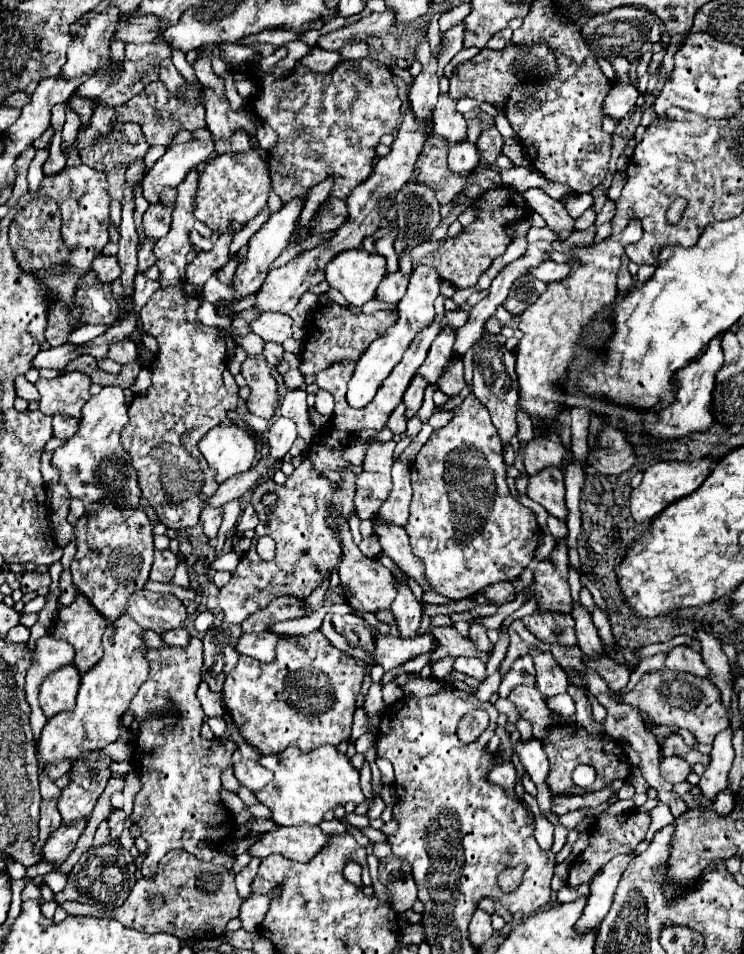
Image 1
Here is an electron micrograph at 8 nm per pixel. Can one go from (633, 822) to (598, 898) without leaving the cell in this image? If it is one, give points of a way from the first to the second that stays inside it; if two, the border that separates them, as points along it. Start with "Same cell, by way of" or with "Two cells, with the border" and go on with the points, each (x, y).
Two cells, with the border (591, 880), (615, 856), (633, 853)

